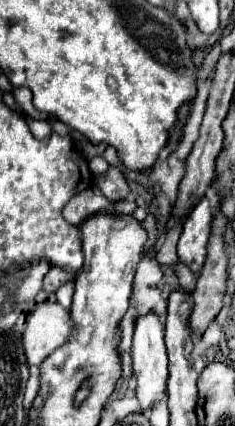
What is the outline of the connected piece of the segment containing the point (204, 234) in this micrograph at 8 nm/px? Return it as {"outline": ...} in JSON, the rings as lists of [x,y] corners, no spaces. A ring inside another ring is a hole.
{"outline":[[[204,198],[198,208],[186,218],[184,230],[178,240],[178,260],[186,264],[194,274],[198,274],[206,260],[206,246],[212,232],[212,212],[210,204]]]}

